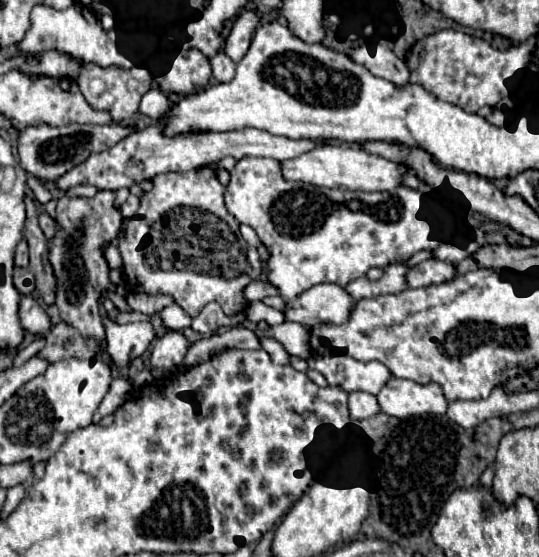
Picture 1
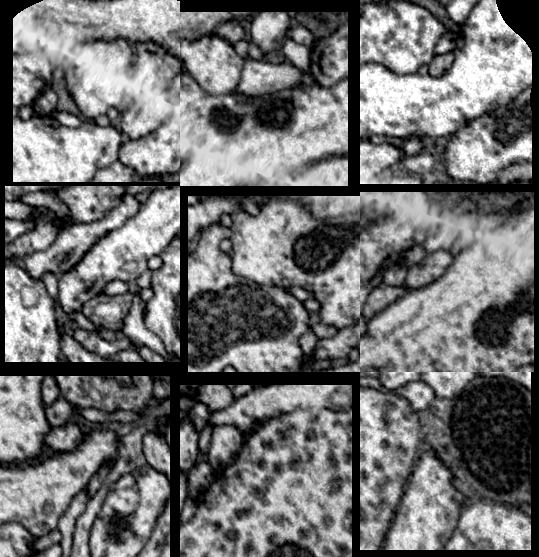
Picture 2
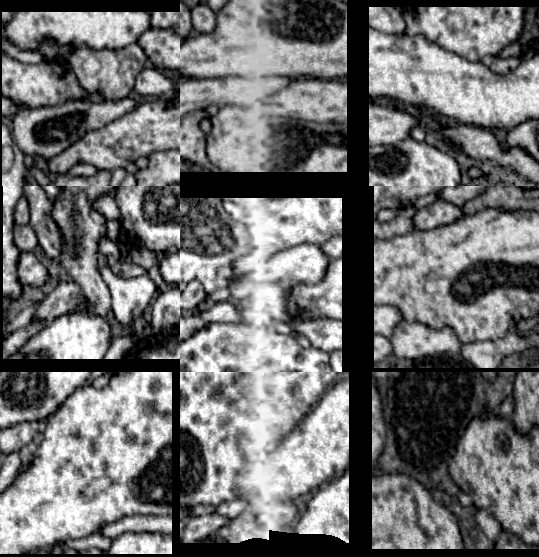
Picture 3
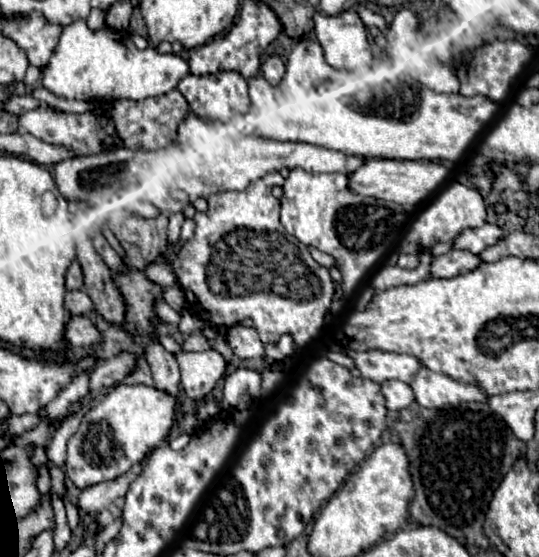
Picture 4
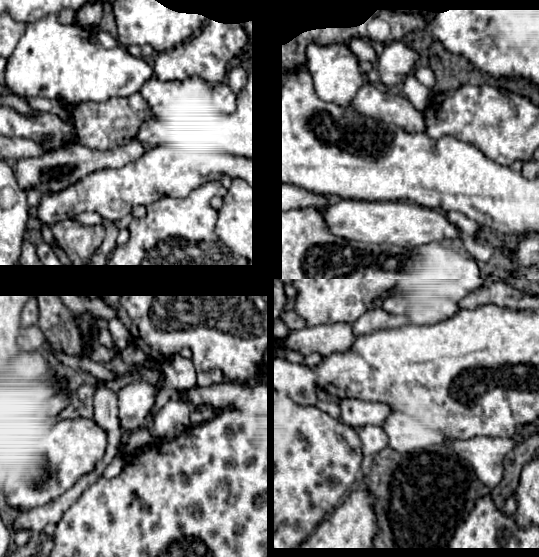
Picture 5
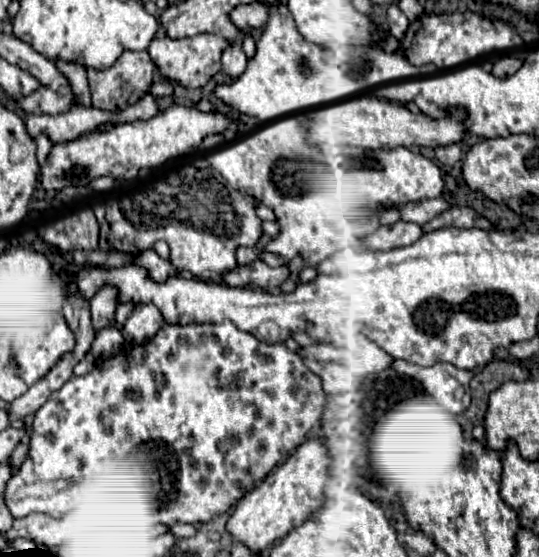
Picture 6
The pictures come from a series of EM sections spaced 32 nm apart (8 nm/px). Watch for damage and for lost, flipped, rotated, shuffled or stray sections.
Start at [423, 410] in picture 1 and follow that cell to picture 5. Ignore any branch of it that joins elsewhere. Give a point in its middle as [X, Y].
[406, 433]

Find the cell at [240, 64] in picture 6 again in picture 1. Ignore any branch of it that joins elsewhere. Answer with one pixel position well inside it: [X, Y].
[223, 68]

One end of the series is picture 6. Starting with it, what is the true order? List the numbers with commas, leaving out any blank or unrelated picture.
6, 2, 5, 4, 3, 1

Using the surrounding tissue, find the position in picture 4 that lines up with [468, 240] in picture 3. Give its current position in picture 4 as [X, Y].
[494, 289]

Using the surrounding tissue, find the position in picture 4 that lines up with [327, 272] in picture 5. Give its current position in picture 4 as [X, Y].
[362, 234]

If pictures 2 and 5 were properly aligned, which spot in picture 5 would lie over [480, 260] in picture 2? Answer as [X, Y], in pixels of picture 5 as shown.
[478, 324]

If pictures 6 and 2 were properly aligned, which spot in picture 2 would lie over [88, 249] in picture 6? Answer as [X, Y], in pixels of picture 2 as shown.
[148, 400]

